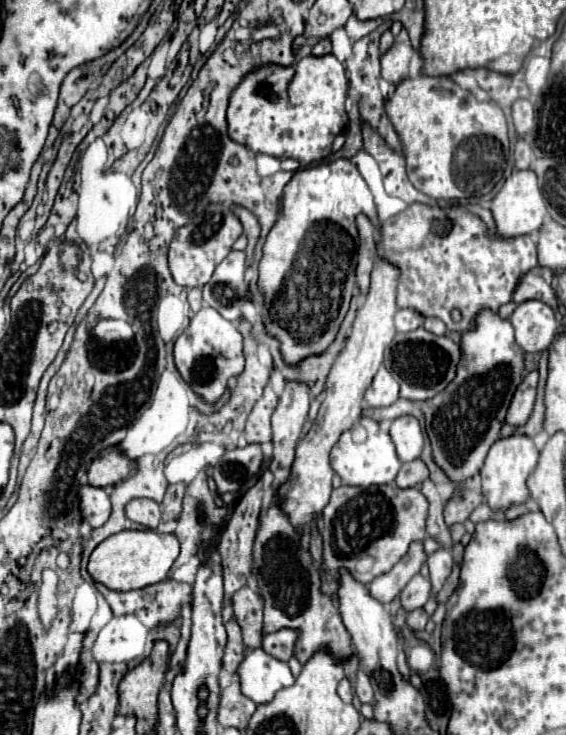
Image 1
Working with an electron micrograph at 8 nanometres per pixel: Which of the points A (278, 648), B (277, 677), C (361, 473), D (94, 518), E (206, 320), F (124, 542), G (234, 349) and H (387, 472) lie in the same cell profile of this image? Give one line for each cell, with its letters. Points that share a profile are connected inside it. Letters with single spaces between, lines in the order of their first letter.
A
B
C H
D
E G
F

